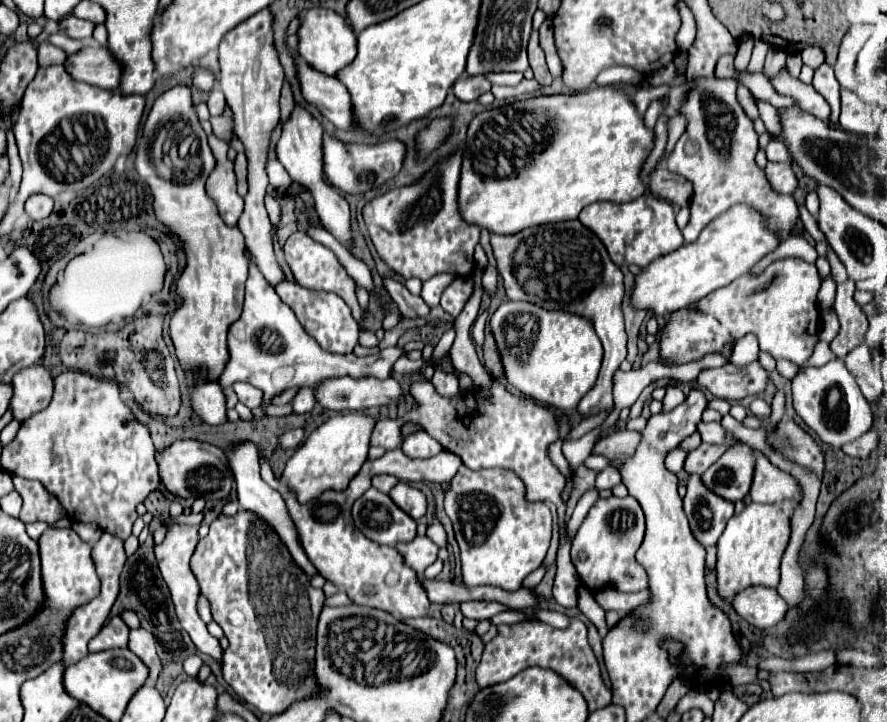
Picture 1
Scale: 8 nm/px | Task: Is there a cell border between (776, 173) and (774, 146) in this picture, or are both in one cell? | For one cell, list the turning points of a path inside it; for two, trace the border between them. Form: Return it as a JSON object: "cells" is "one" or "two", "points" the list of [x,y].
{"cells":"two","points":[[768,162],[783,164],[787,161],[791,161]]}

